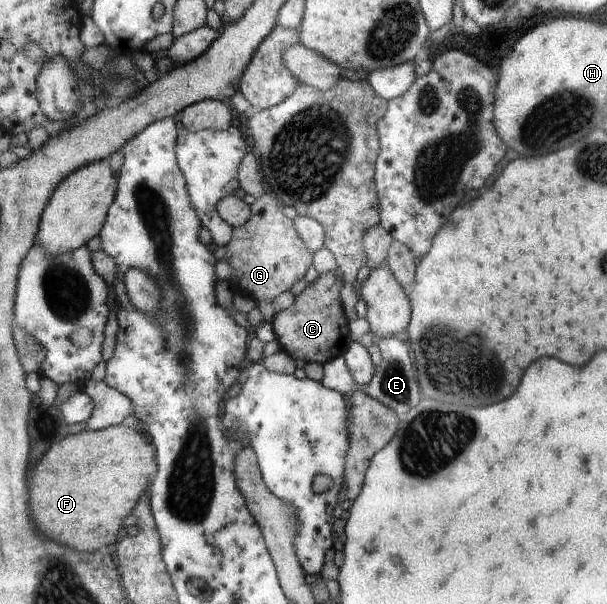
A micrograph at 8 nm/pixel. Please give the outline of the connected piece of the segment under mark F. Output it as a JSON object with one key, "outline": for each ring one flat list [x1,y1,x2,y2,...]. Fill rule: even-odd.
{"outline":[[129,423,99,431,86,429,62,440,60,444,54,444,38,464,30,482,30,510,36,520,36,526,50,538,76,546,75,549,80,551,108,550,108,547,118,540,118,532,124,524,124,518,133,514,141,498,148,494,153,478,159,473,156,455,153,442]]}

